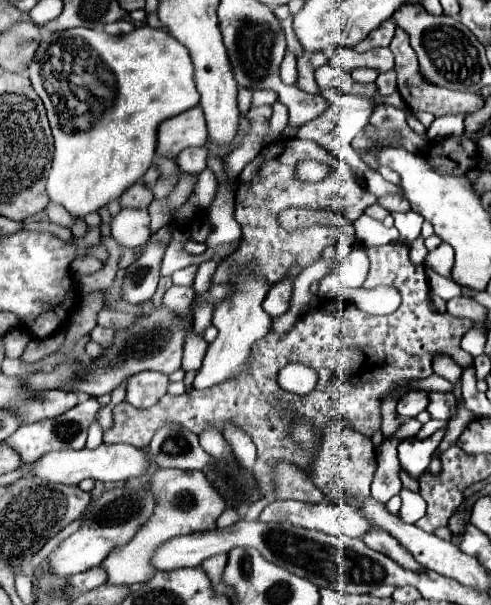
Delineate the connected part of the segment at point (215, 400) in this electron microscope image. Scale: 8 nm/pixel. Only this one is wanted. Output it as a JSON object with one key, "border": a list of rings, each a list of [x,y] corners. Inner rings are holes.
{"border":[[[394,242],[372,246],[368,256],[370,272],[364,288],[374,288],[380,284],[394,286],[402,296],[402,304],[396,312],[388,316],[370,316],[352,304],[328,300],[326,304],[320,304],[302,316],[298,326],[294,326],[288,334],[266,334],[266,338],[254,346],[254,366],[250,366],[246,374],[230,378],[230,382],[220,382],[210,390],[190,390],[176,398],[166,394],[156,406],[148,410],[138,410],[128,402],[120,402],[114,408],[114,426],[104,434],[104,442],[126,442],[136,448],[146,448],[154,432],[168,420],[186,426],[194,434],[200,434],[208,424],[214,424],[218,430],[222,430],[226,422],[234,422],[250,434],[258,448],[254,476],[266,496],[270,496],[274,494],[270,468],[274,460],[288,460],[300,466],[304,472],[310,470],[312,460],[310,454],[306,454],[300,446],[294,446],[294,442],[288,438],[286,424],[276,418],[278,408],[286,408],[288,412],[308,418],[318,434],[324,432],[330,418],[346,416],[358,432],[370,438],[376,430],[380,430],[382,398],[394,392],[404,380],[428,378],[434,372],[434,354],[444,352],[460,366],[472,364],[472,356],[460,348],[460,340],[466,330],[474,328],[474,322],[456,316],[436,316],[428,308],[430,286],[424,266],[410,262],[406,244]],[[288,362],[300,362],[318,372],[320,380],[306,396],[286,392],[278,386],[278,370]]]}

